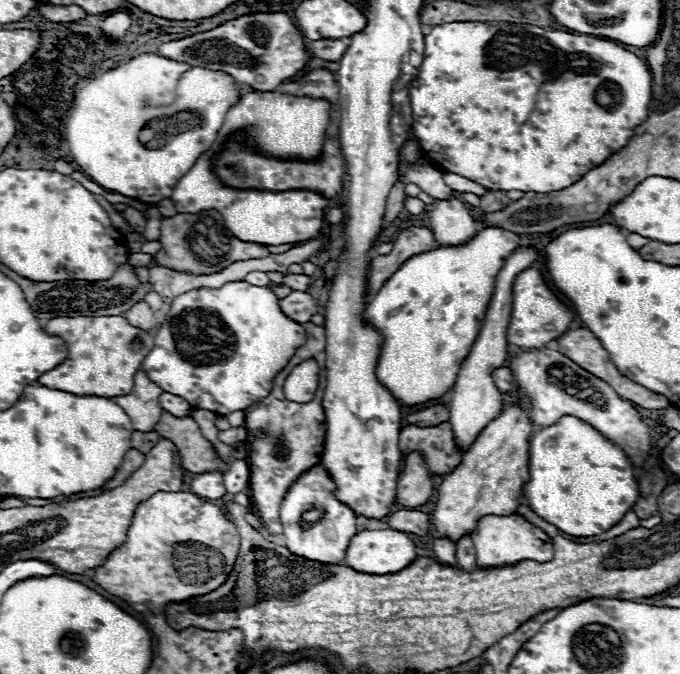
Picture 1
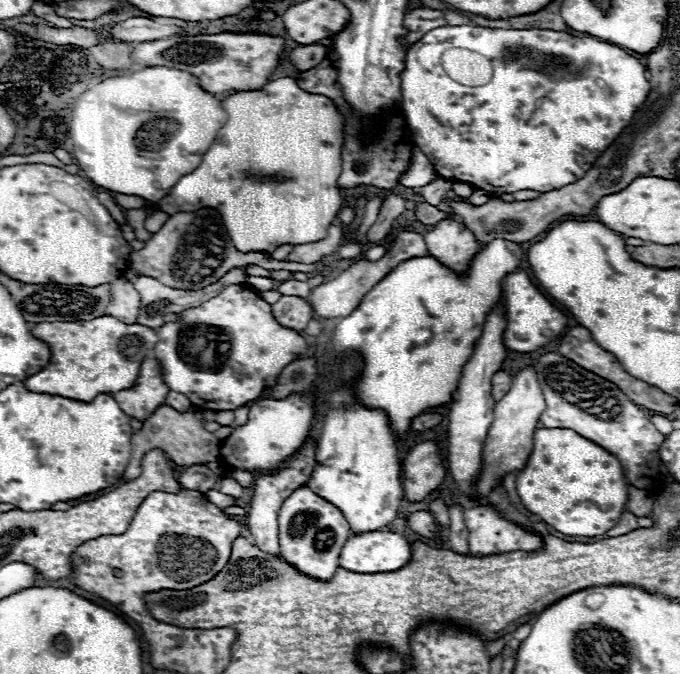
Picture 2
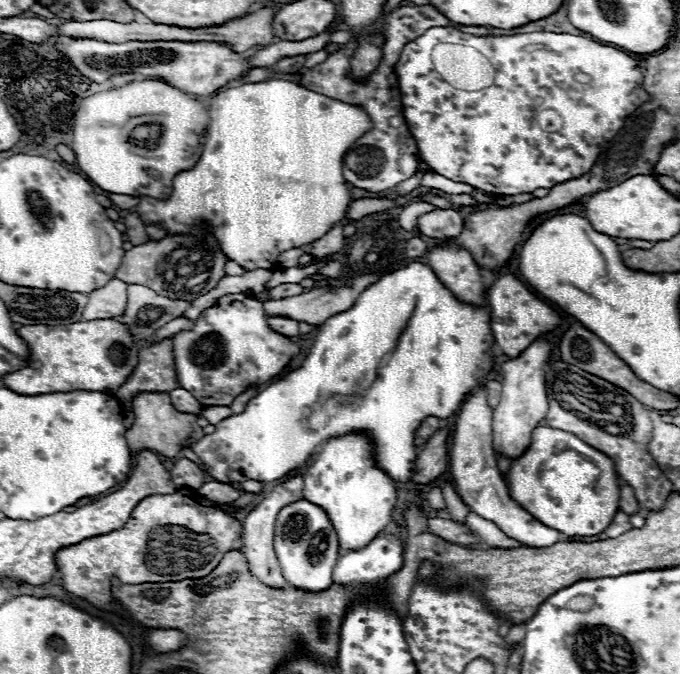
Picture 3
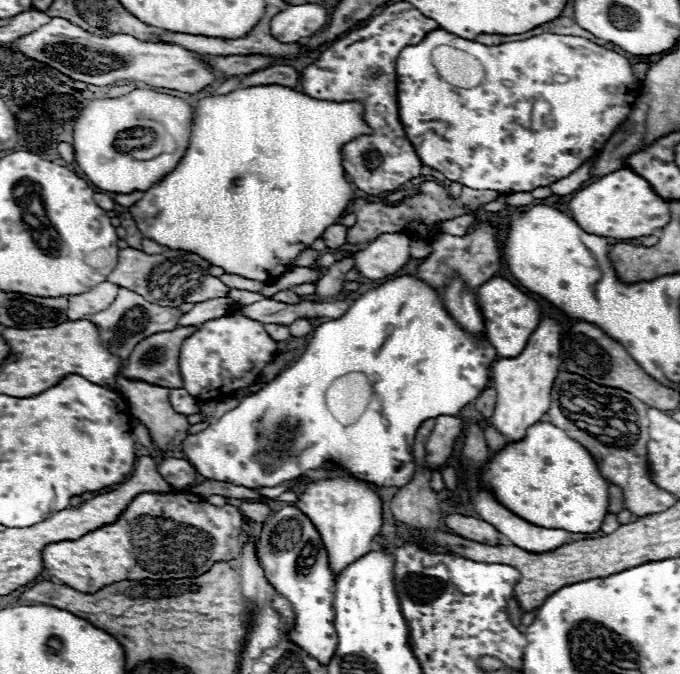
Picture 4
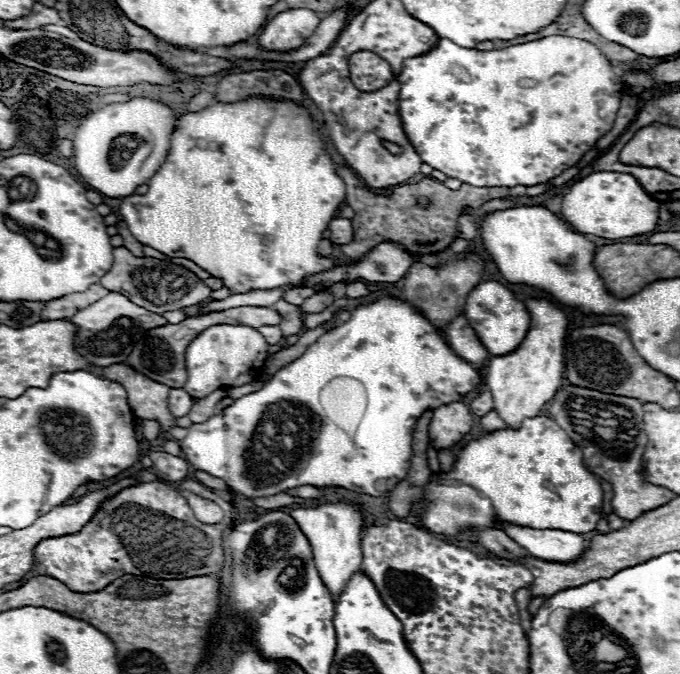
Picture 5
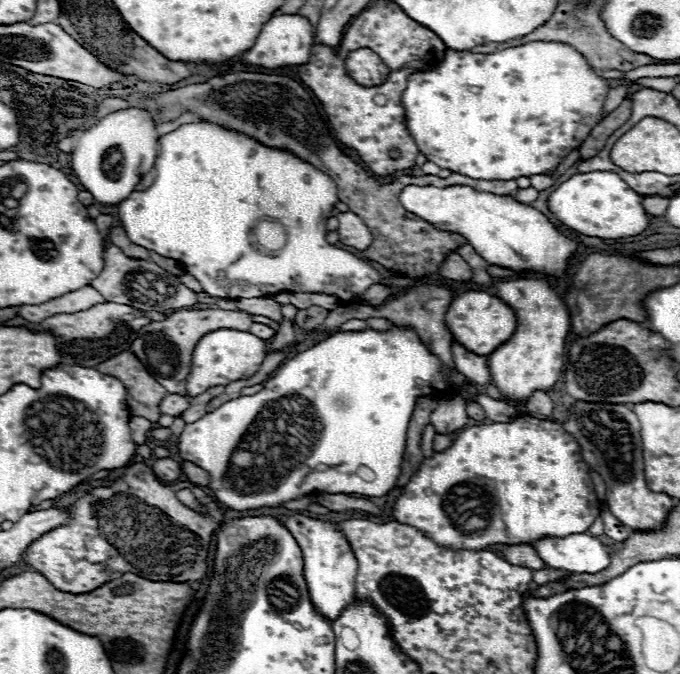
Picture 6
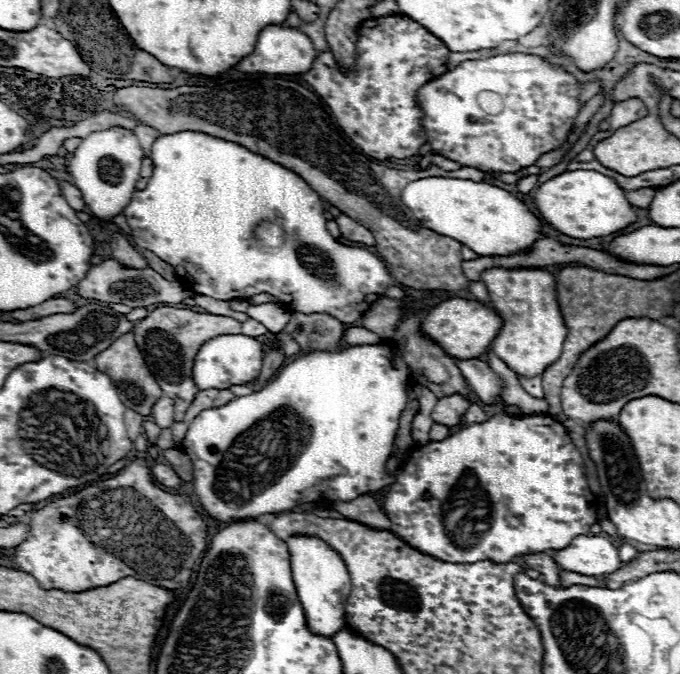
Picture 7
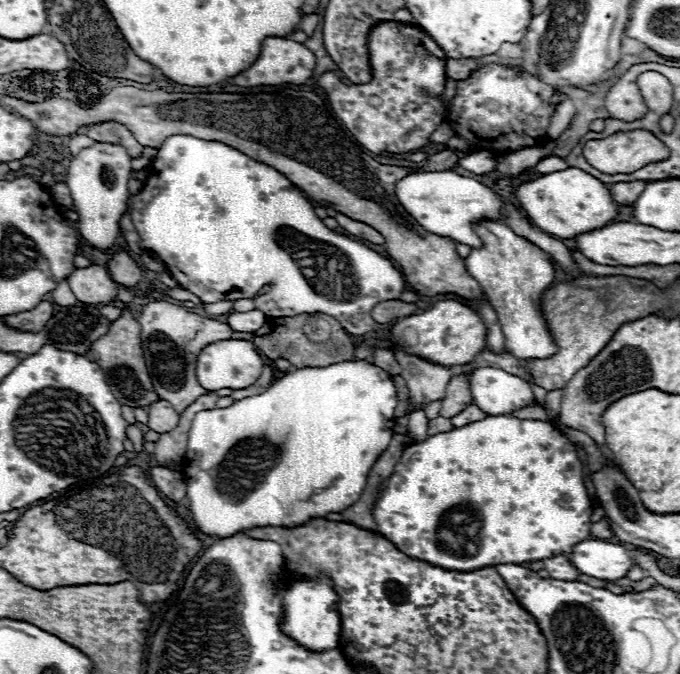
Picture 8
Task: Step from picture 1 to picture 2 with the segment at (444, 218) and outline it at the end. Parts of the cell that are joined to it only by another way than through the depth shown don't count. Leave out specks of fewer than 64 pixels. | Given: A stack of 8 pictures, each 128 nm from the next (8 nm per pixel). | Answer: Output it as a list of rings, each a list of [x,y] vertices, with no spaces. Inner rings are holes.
[[[454,214],[428,228],[424,240],[430,256],[438,258],[444,266],[452,268],[458,274],[468,268],[470,258],[480,250],[476,236]]]

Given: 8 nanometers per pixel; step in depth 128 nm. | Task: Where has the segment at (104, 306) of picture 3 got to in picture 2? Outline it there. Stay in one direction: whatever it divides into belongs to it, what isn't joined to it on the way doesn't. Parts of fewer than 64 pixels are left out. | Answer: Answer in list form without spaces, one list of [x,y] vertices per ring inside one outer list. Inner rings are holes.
[[[118,278],[112,282],[112,304],[106,314],[116,316],[126,324],[136,324],[136,316],[140,314],[140,294],[128,280]]]

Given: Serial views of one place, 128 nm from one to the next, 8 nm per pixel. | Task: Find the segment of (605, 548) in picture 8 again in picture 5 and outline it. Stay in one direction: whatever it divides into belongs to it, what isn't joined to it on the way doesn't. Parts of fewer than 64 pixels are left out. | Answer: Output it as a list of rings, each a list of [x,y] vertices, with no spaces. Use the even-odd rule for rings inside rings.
[[[502,524],[502,530],[532,556],[548,562],[572,562],[586,548],[586,540],[574,532],[534,530],[518,524]]]

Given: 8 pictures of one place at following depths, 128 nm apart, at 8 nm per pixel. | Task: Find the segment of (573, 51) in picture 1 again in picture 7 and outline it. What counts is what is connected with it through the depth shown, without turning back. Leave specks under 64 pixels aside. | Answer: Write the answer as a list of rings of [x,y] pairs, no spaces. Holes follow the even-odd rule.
[[[512,52],[512,54],[498,54],[498,56],[492,56],[492,58],[484,58],[484,60],[466,60],[466,62],[460,62],[456,68],[444,72],[444,76],[438,76],[436,80],[424,84],[424,88],[420,88],[418,92],[418,100],[420,100],[420,108],[424,112],[422,116],[422,126],[426,130],[426,142],[430,144],[432,152],[434,154],[440,154],[452,162],[458,162],[462,168],[476,168],[476,170],[482,170],[482,172],[520,172],[522,168],[528,168],[532,166],[542,154],[546,152],[552,152],[556,148],[562,146],[562,142],[566,142],[570,130],[574,128],[574,118],[578,116],[580,112],[580,98],[578,96],[570,96],[568,92],[570,90],[582,90],[582,84],[570,74],[564,70],[564,66],[558,66],[558,64],[550,64],[548,60],[540,58],[540,56],[534,56],[534,54],[522,54],[522,52]],[[480,92],[494,92],[502,98],[502,110],[498,114],[488,114],[480,108],[476,96]]]

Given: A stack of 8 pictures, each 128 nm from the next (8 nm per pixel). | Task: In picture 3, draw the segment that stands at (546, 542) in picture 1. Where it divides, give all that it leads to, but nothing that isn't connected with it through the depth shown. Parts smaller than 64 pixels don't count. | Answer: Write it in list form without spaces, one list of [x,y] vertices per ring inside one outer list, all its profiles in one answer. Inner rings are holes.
[[[470,512],[466,516],[466,524],[468,524],[470,532],[476,532],[476,536],[480,538],[480,542],[468,544],[468,548],[476,548],[478,544],[484,544],[488,548],[520,548],[520,546],[524,546],[518,540],[512,540],[510,536],[506,536],[496,524],[492,524],[490,520],[484,520],[482,516],[476,516],[474,512]]]

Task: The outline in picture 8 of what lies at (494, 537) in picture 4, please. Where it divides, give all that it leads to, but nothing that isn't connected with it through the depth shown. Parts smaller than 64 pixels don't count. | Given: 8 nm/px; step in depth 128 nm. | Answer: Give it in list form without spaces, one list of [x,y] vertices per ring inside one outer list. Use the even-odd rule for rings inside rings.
[[[552,556],[552,558],[544,558],[542,562],[544,562],[544,570],[554,580],[576,580],[580,576],[580,572],[570,564],[570,560],[566,560],[566,556]]]

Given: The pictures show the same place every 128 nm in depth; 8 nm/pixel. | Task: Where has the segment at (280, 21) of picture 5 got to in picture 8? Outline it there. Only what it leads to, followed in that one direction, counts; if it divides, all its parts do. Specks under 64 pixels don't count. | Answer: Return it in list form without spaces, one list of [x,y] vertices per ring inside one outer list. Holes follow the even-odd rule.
[[[270,36],[262,42],[262,50],[256,58],[256,62],[242,70],[240,74],[236,74],[232,78],[234,84],[238,86],[260,86],[260,84],[304,84],[312,72],[314,72],[314,66],[316,66],[316,58],[314,54],[300,42],[294,42],[294,40],[288,40],[288,38],[278,38],[278,36]]]

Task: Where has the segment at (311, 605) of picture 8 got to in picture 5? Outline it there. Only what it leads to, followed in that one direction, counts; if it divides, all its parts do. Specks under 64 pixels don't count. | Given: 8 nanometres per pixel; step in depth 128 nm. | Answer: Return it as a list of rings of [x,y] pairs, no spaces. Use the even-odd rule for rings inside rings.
[[[336,500],[336,502],[316,502],[310,508],[296,508],[290,512],[290,516],[298,522],[300,530],[310,540],[316,570],[322,582],[326,584],[326,588],[332,592],[334,600],[344,590],[352,572],[356,572],[362,566],[362,546],[360,544],[362,544],[364,516],[360,508],[362,504],[354,504],[350,500]]]

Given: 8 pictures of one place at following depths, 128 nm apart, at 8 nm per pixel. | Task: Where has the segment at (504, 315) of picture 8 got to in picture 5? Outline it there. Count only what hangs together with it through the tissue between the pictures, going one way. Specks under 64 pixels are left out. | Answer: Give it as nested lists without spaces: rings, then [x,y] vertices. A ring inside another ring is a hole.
[[[524,300],[530,316],[532,326],[520,344],[518,350],[506,356],[492,356],[486,366],[486,386],[494,396],[494,410],[506,422],[508,428],[520,428],[522,420],[538,416],[546,402],[550,402],[556,390],[562,386],[564,374],[564,354],[562,344],[568,328],[566,314],[550,304],[548,300]]]

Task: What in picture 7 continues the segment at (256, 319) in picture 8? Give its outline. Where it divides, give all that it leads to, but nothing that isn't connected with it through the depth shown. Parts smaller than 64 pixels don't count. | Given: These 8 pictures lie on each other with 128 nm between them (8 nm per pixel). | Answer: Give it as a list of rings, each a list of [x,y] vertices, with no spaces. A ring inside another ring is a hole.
[[[248,318],[246,322],[242,322],[242,334],[246,334],[246,336],[254,336],[254,338],[258,338],[258,336],[264,336],[264,334],[268,334],[268,330],[258,322],[258,320],[254,320],[254,318]]]

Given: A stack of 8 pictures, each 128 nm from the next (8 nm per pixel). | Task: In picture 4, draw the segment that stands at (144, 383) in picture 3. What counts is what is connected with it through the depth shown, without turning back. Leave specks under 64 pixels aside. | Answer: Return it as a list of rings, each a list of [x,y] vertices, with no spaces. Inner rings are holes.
[[[178,326],[172,332],[158,332],[158,334],[144,338],[140,344],[136,344],[136,348],[132,350],[132,356],[126,360],[120,374],[128,380],[144,380],[148,384],[156,384],[162,388],[182,388],[182,376],[180,376],[180,368],[178,368],[180,344],[198,328],[200,326],[188,326],[188,328]]]

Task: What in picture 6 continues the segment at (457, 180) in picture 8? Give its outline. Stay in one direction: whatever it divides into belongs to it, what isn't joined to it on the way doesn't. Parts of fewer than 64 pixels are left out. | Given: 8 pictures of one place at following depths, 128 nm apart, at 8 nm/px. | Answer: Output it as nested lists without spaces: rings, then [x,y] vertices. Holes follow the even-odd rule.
[[[406,186],[400,192],[400,204],[440,230],[460,232],[488,264],[512,272],[530,270],[544,276],[566,278],[568,262],[578,250],[578,242],[560,234],[540,210],[514,202],[510,196],[476,192],[470,186]]]

